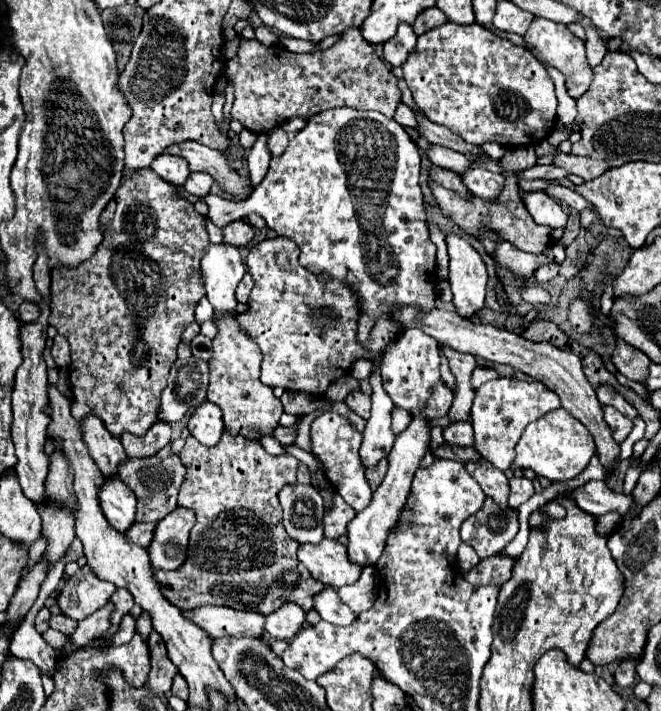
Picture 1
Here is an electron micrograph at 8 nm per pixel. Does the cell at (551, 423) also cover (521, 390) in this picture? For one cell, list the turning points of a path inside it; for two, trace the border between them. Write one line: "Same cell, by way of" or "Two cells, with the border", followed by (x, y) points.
Two cells, with the border (513, 468), (516, 457), (515, 449), (527, 425), (533, 421), (538, 421), (543, 415), (561, 408)

